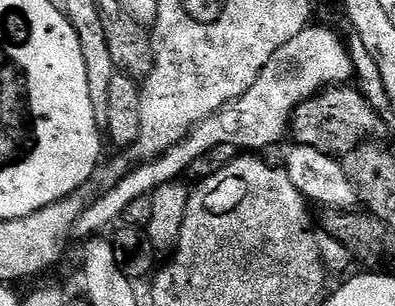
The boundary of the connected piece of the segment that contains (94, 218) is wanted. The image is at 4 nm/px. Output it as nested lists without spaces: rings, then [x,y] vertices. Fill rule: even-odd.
[[[316,26],[305,28],[299,34],[295,34],[295,38],[291,38],[291,42],[279,46],[279,50],[275,50],[275,54],[271,54],[271,62],[267,62],[267,66],[263,66],[259,78],[255,78],[253,85],[238,100],[224,104],[216,114],[208,116],[174,148],[164,152],[162,156],[157,156],[154,160],[146,160],[144,164],[136,165],[115,187],[98,195],[86,208],[84,214],[77,219],[76,235],[93,238],[104,233],[101,231],[108,224],[113,224],[117,219],[121,220],[124,217],[125,211],[135,198],[152,196],[155,190],[159,190],[159,186],[180,181],[181,175],[184,172],[186,175],[192,169],[195,158],[207,154],[207,150],[215,150],[215,146],[235,146],[238,150],[257,150],[253,148],[269,148],[272,144],[279,143],[290,131],[291,117],[299,105],[304,104],[306,100],[312,100],[326,88],[348,85],[354,76],[353,59],[346,41],[342,37],[340,40],[329,28],[316,28]]]

